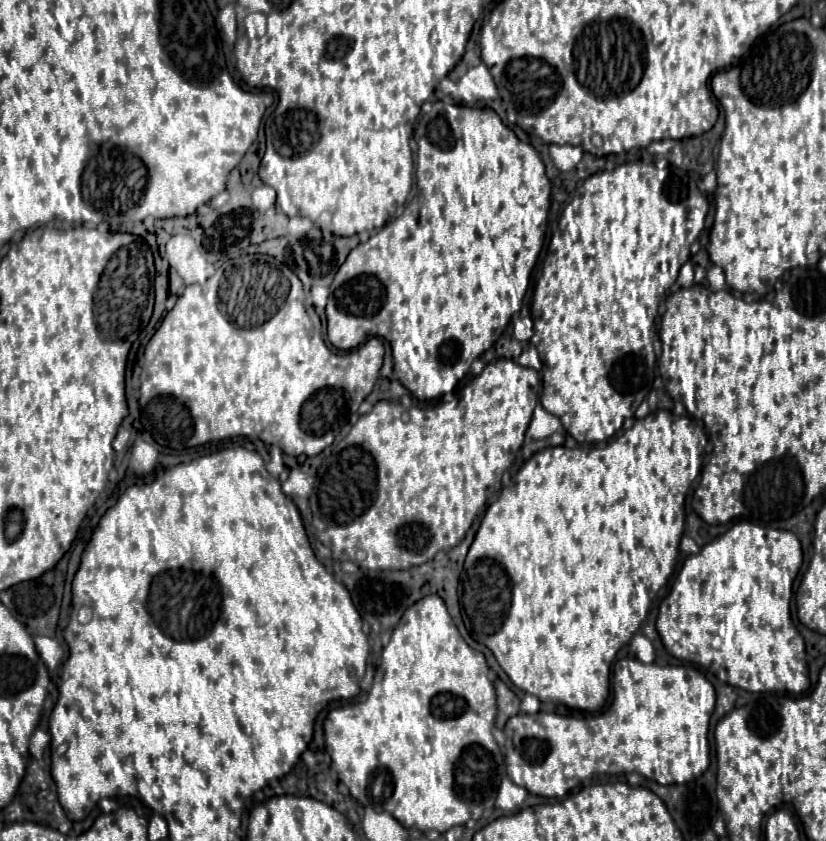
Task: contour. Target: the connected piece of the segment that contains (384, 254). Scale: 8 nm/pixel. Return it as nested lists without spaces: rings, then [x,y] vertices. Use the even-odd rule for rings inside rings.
[[[442,101],[434,103],[430,115],[422,115],[416,129],[418,143],[418,171],[416,171],[416,193],[404,205],[402,215],[398,215],[390,225],[372,235],[366,243],[354,247],[334,277],[330,285],[330,299],[326,305],[328,317],[328,339],[331,345],[340,351],[350,351],[356,345],[364,343],[366,337],[384,337],[390,343],[393,357],[394,377],[420,401],[432,401],[452,393],[456,383],[470,371],[474,359],[486,353],[496,339],[502,335],[510,317],[520,311],[524,293],[527,292],[532,271],[538,261],[538,255],[544,247],[546,219],[550,209],[550,181],[544,173],[544,163],[530,143],[522,143],[512,129],[508,129],[502,119],[492,109],[470,109],[458,105],[444,105]]]

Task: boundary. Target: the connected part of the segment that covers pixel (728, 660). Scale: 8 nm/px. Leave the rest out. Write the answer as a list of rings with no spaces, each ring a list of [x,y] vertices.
[[[748,521],[732,525],[722,537],[708,543],[698,555],[690,555],[678,573],[670,595],[660,603],[656,629],[664,647],[676,659],[690,661],[714,673],[720,681],[752,691],[786,691],[802,695],[808,691],[808,667],[804,641],[790,617],[792,583],[802,565],[802,547],[794,533],[772,531]]]

